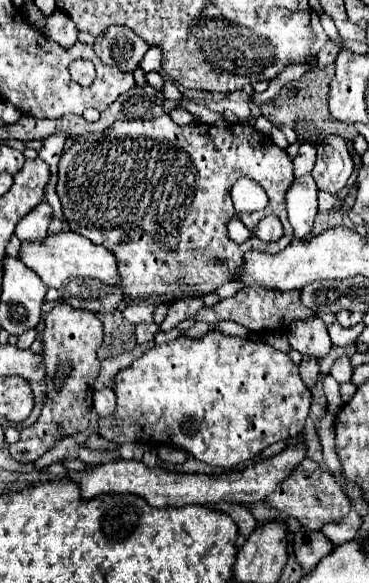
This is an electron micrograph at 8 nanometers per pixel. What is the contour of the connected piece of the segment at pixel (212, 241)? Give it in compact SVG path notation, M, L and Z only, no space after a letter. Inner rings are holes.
M160 115L150 121L116 121L106 131L68 139L58 163L56 195L62 203L62 213L70 231L84 235L92 243L104 245L114 253L126 299L144 301L174 295L178 291L182 291L182 299L202 299L238 277L248 251L280 253L292 243L292 225L286 217L286 191L292 181L292 157L252 125L238 123L222 129L206 123L176 125L170 115ZM240 177L254 179L270 199L266 209L242 213L240 221L252 231L258 225L258 219L276 215L284 225L284 237L278 243L264 243L254 235L244 243L234 243L228 237L226 227L236 215L230 189Z

